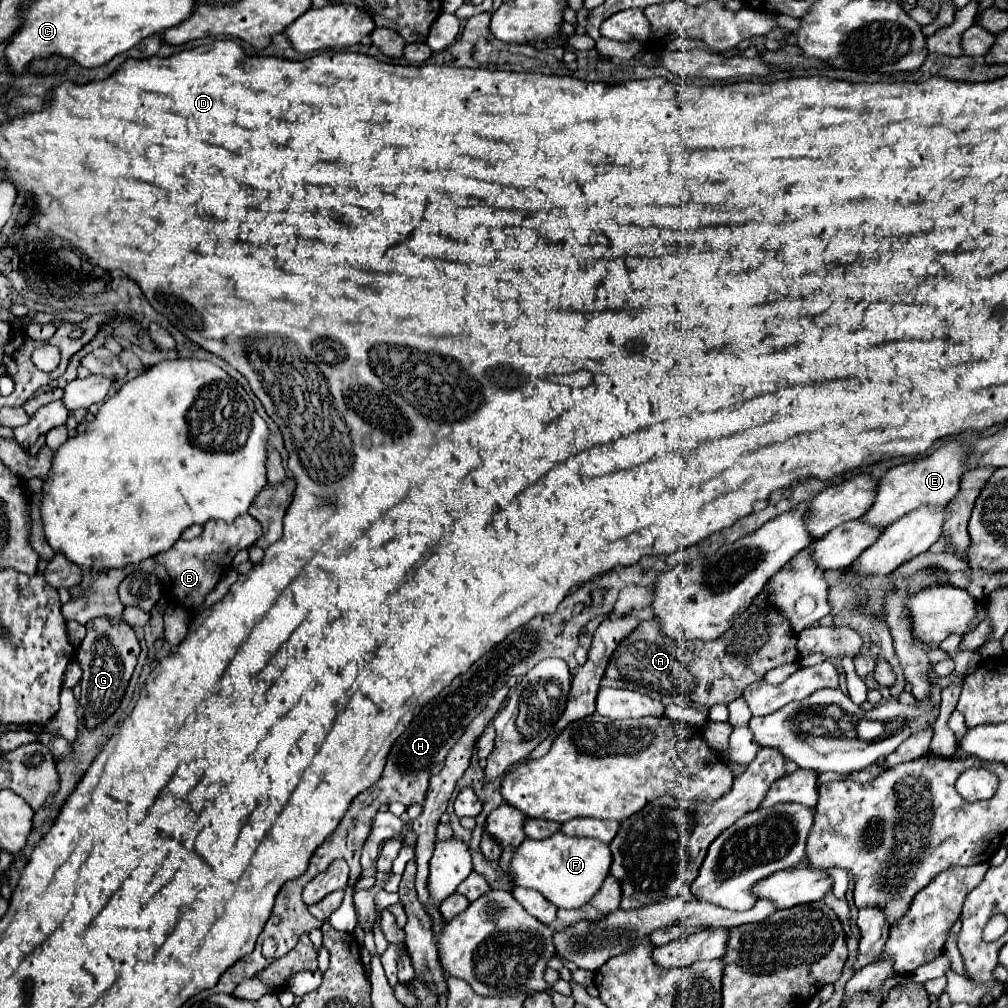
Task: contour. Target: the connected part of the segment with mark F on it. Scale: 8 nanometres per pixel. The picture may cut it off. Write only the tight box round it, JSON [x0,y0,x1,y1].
[508,833,612,909]

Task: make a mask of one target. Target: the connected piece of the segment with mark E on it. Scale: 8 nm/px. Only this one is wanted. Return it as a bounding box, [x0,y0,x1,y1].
[862,441,968,529]

